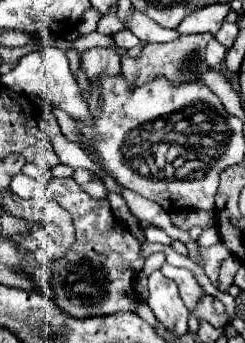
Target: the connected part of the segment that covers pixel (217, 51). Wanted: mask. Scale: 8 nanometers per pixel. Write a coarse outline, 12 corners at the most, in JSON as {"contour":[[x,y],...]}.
{"contour":[[210,40],[206,46],[208,66],[218,66],[228,48]]}

